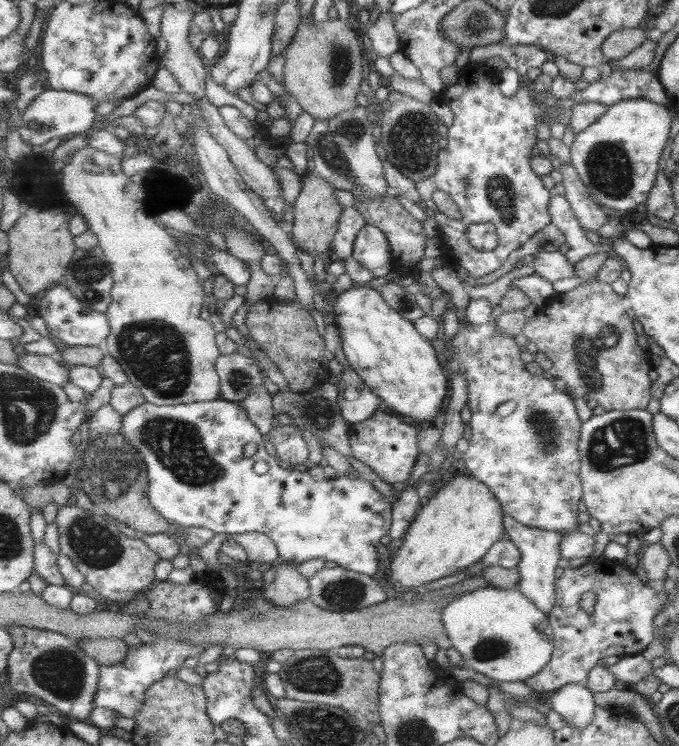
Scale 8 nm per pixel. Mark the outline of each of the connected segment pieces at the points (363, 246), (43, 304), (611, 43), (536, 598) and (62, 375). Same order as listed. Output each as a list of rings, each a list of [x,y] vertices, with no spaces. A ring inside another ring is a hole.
[[[367,223],[357,235],[354,259],[372,272],[374,278],[387,276],[394,268],[390,240],[381,228]]]
[[[57,284],[47,288],[38,304],[39,316],[48,324],[50,334],[66,345],[74,347],[104,347],[112,328],[106,313],[95,311],[83,304],[66,285]]]
[[[641,27],[625,28],[611,32],[603,40],[602,55],[611,60],[623,58],[646,41],[645,33],[646,31]]]
[[[505,515],[506,537],[511,539],[521,551],[522,559],[518,565],[521,580],[517,588],[535,603],[537,608],[550,613],[556,605],[557,560],[561,560],[560,542],[569,532],[531,528]]]
[[[25,353],[18,360],[20,368],[27,370],[39,380],[45,380],[58,386],[71,385],[71,370],[69,366],[59,365],[55,356]]]

